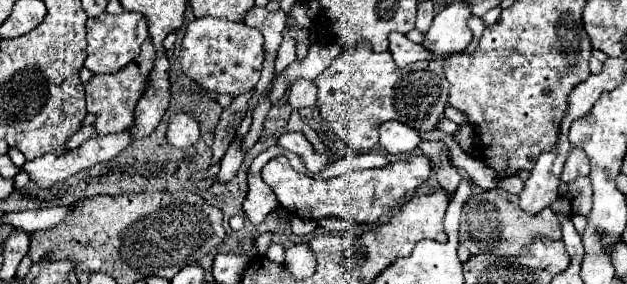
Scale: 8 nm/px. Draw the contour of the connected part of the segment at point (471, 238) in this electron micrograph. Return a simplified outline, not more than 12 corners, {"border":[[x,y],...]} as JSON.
{"border":[[501,188],[463,206],[471,254],[521,256],[537,236],[561,240],[553,210],[525,214]]}

